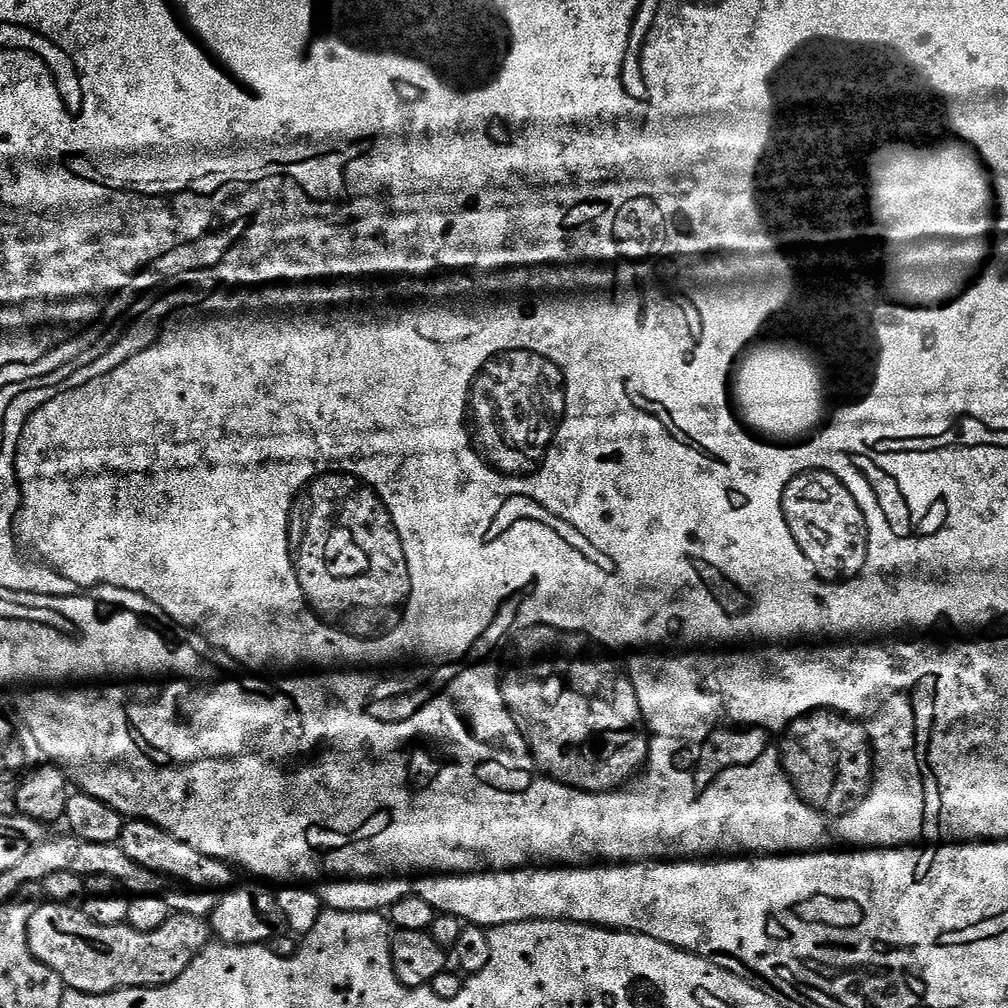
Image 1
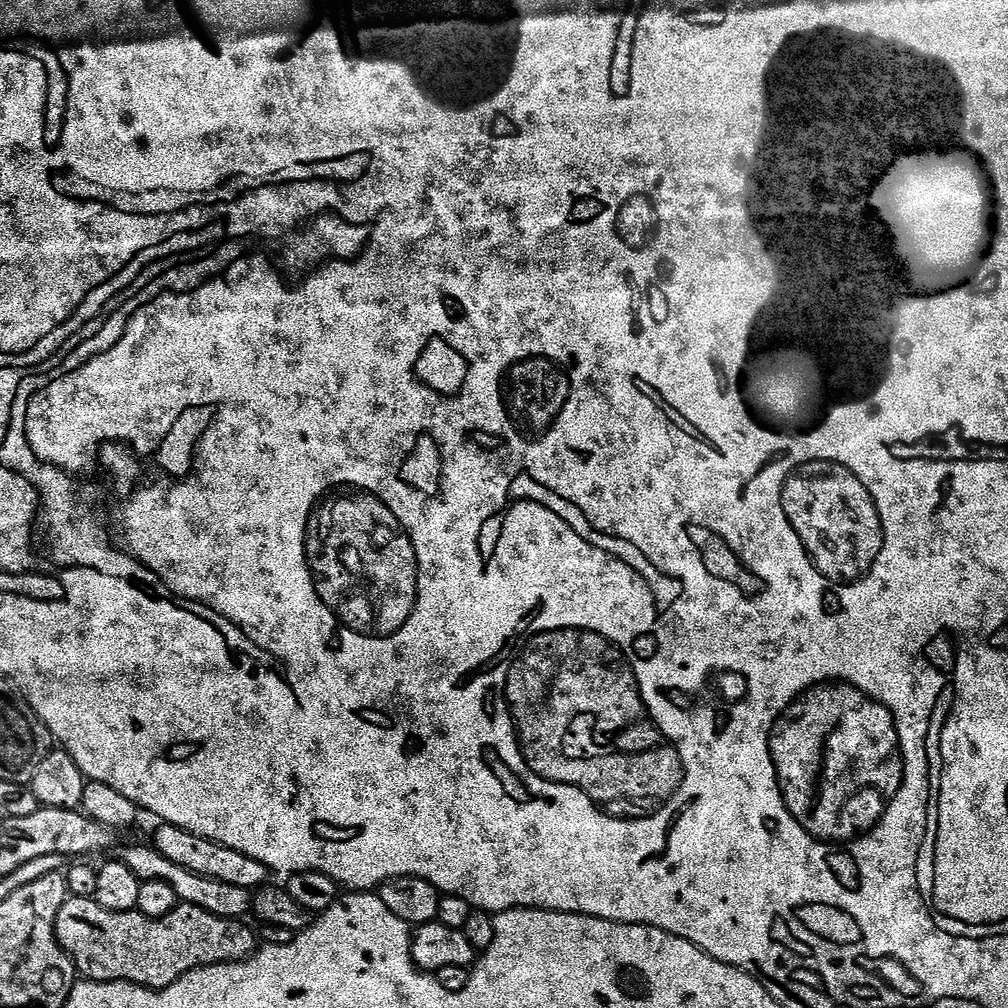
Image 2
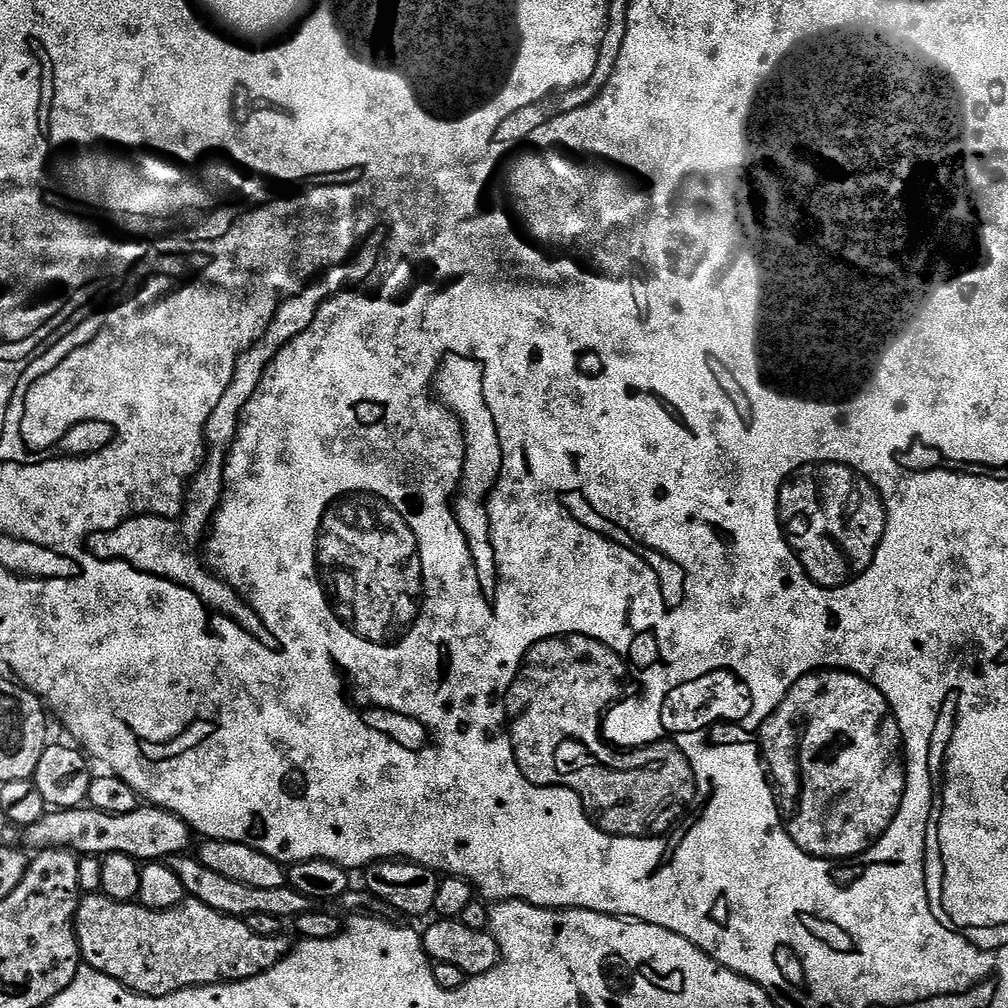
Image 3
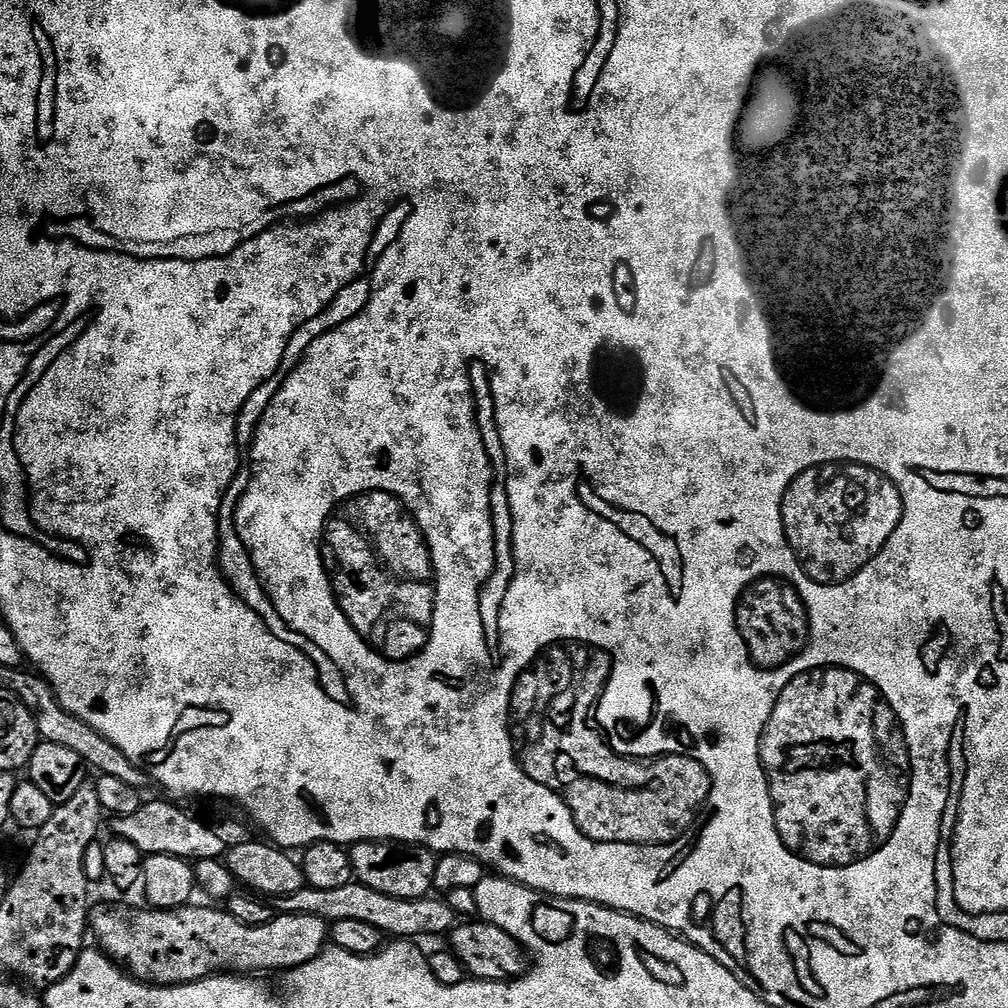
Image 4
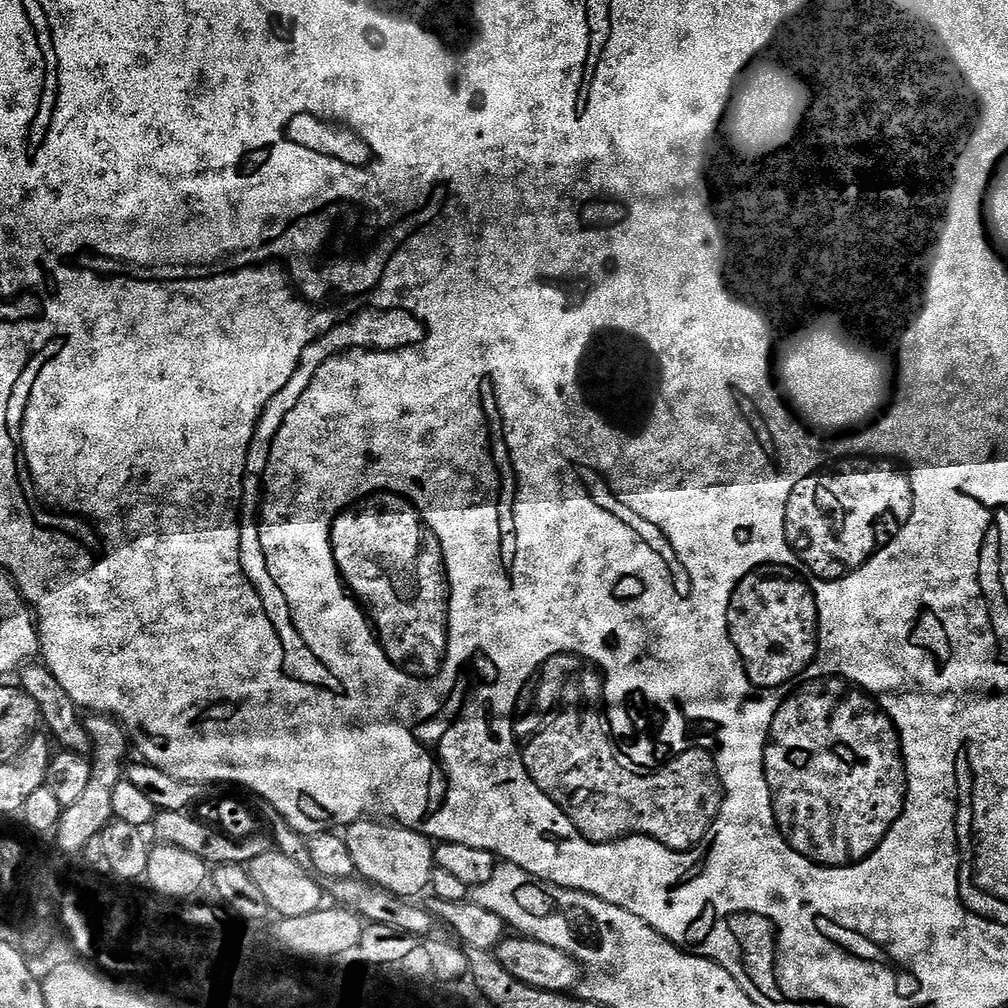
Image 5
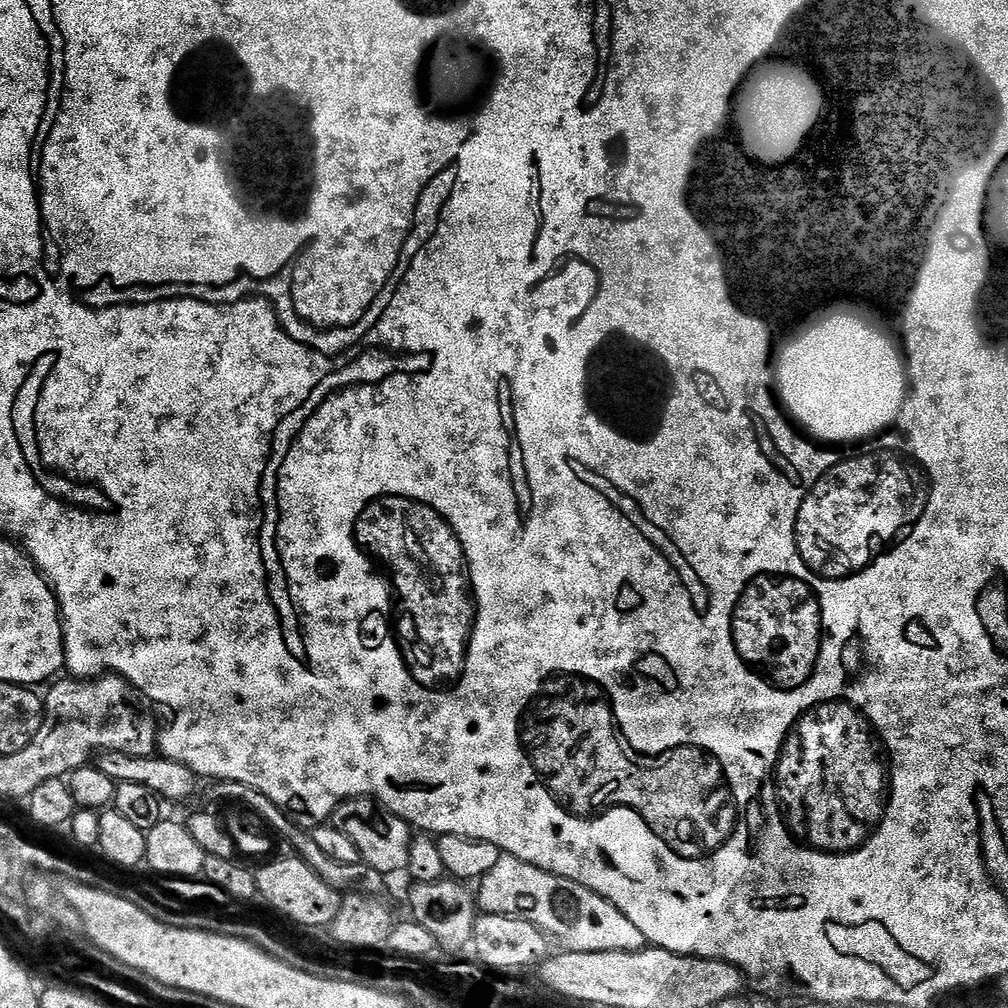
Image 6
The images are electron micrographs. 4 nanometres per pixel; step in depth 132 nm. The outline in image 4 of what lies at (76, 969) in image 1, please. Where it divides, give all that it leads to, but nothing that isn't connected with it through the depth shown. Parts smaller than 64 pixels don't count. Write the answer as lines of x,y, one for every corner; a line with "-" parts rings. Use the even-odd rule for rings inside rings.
100,904
91,909
90,912
90,932
96,935
99,951
103,952
109,960
123,967
129,976
153,986
171,986
173,984
193,984
196,980
207,980
209,976
217,974
264,974
260,972
277,972
283,974
289,968
297,968
306,962
310,962
320,952
323,952
330,940
330,928
327,923
313,916
290,916
287,914
277,915
270,922
266,922
262,926
246,926
242,922
238,922
238,918
234,918
226,910
218,909
216,906
208,906
212,908
192,908
193,906
185,906
175,910
149,910
144,908
123,908
120,904

